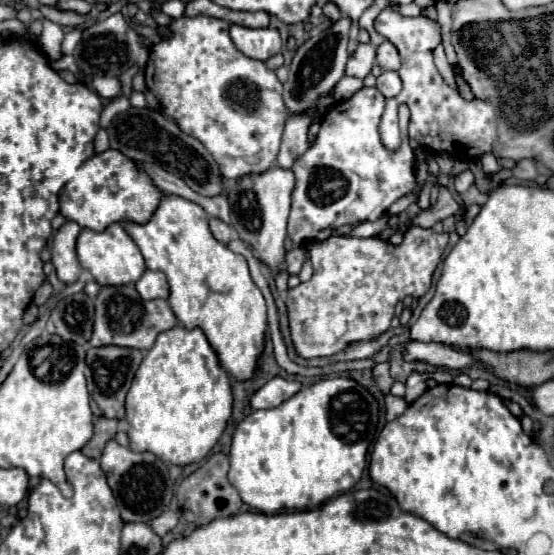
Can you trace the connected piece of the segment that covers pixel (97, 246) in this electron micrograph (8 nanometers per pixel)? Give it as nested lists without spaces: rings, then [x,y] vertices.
[[[117,222],[109,224],[101,232],[83,228],[77,238],[77,256],[79,256],[81,266],[85,270],[89,270],[91,276],[101,286],[119,286],[119,284],[135,282],[145,272],[145,260],[137,248],[137,244],[129,238],[129,234]]]

